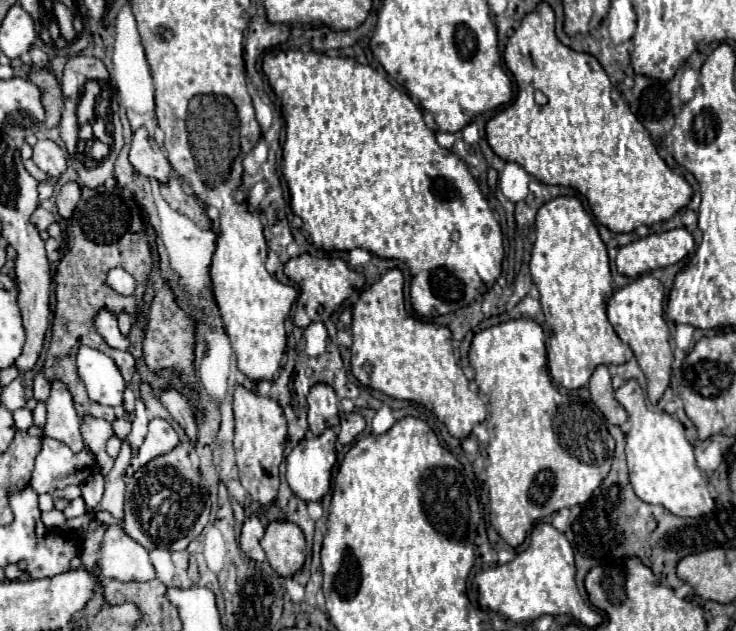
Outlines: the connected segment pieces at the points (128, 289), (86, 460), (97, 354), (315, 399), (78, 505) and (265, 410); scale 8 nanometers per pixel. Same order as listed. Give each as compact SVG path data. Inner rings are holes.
M116 267L108 273L108 279L106 283L118 293L118 295L132 295L134 293L134 287L136 287L136 281L130 273L126 273L124 269Z
M44 437L30 487L36 493L54 493L56 489L64 489L68 485L82 485L96 471L92 465L94 453L88 447L74 453L66 445Z
M80 347L76 367L92 401L100 405L122 405L126 381L108 355L92 347Z
M318 383L308 395L308 423L314 435L320 435L326 427L340 423L338 397L330 385Z
M78 497L78 499L74 499L66 509L64 509L64 515L70 519L70 517L80 517L80 515L84 515L86 513L86 503L84 503L84 499L82 497Z
M236 387L234 391L234 451L236 465L240 473L242 487L250 493L254 501L260 505L270 505L278 495L278 465L286 447L286 417L282 407L270 399L260 397L244 387Z

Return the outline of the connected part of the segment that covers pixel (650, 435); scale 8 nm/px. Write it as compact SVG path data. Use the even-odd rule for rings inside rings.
M636 379L626 381L616 391L616 401L628 411L630 431L626 435L626 457L630 469L630 483L634 493L650 503L662 505L678 517L702 517L714 509L714 499L710 497L708 483L694 459L694 447L684 435L682 423L662 411L652 411L646 405L646 397L636 383Z

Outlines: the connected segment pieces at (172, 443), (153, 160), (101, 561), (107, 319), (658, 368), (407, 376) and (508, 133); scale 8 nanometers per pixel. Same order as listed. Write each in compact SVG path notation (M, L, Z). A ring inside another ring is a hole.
M154 419L148 425L148 435L144 445L138 451L138 457L134 457L130 461L130 467L126 469L128 475L134 475L140 467L144 467L146 463L150 463L152 459L166 455L168 451L172 451L172 447L176 447L180 443L176 431L172 429L170 423L166 423L164 419Z
M142 127L132 137L132 149L130 149L130 163L134 169L158 183L168 183L172 165L168 163L162 147L156 145L156 141L148 135L148 131Z
M108 525L98 551L96 577L118 581L152 581L156 579L154 565L148 561L148 551L136 543L118 525Z
M102 309L102 311L96 315L94 325L96 325L96 331L104 337L104 341L106 341L110 347L114 347L114 349L122 349L122 351L128 349L130 341L120 333L120 329L118 329L118 321L116 321L116 315L114 315L114 313Z
M650 273L640 275L630 285L614 291L612 299L608 301L608 321L612 323L616 335L630 345L636 355L640 369L648 379L648 399L650 403L658 403L670 383L672 371L672 347L670 347L670 331L664 321L664 287L662 283L652 277Z
M390 269L382 275L382 279L374 285L370 285L362 295L358 297L354 311L350 331L354 343L351 346L351 372L362 385L376 389L384 395L390 395L400 401L414 401L430 409L450 431L456 439L466 439L476 423L482 423L486 419L486 405L480 399L478 393L472 393L468 389L468 379L464 377L460 365L456 359L461 360L461 355L452 347L452 333L444 325L434 323L422 323L414 317L410 317L404 309L404 277L400 269Z
M540 3L522 19L506 45L504 61L516 77L518 95L516 101L486 125L486 139L496 155L504 161L518 163L540 183L574 187L588 199L596 219L616 233L630 233L640 225L666 221L688 205L694 193L692 187L660 159L648 131L630 111L624 97L612 87L598 59L588 53L576 53L558 41L554 33L554 11L548 3ZM536 91L548 97L546 105L535 101Z

